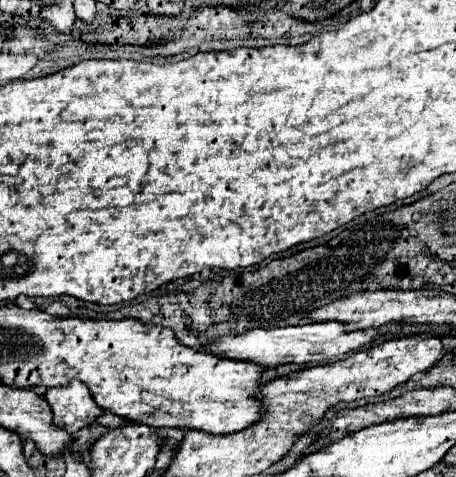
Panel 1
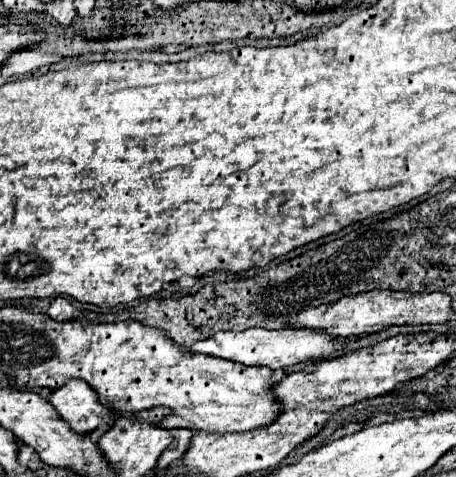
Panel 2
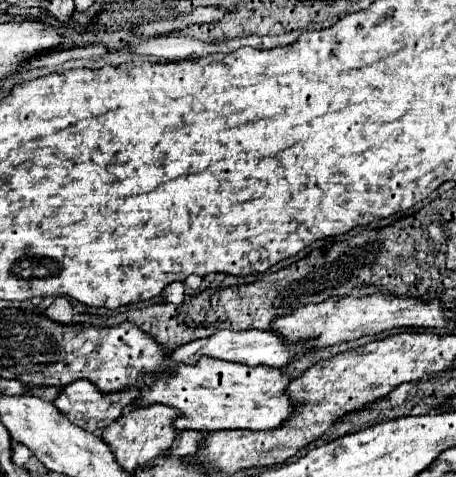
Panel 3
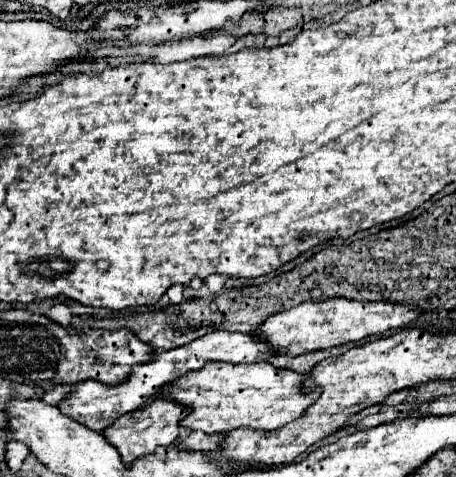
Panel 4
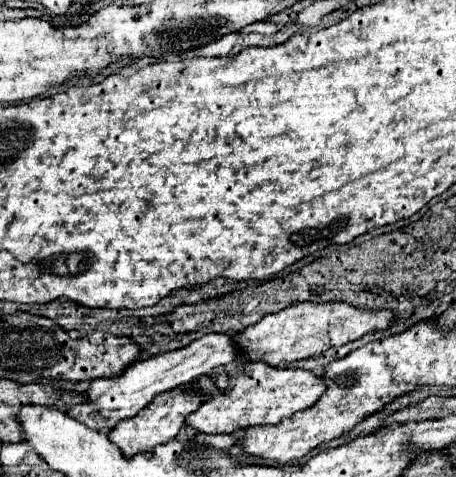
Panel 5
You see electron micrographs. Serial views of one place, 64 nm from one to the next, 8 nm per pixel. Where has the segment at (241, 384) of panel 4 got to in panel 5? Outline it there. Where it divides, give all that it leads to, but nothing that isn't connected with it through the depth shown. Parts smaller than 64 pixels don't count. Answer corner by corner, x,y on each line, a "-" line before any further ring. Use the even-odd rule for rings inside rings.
264,362
232,368
230,384
232,384
230,390
220,392
216,390
216,386
208,376
200,376
198,386
204,392
210,392
212,398
206,400
196,412
188,416
188,426
204,434
232,434
252,426
278,424
282,418
290,418
292,414
314,406
326,390
324,378
314,372
306,372
298,368
274,368

